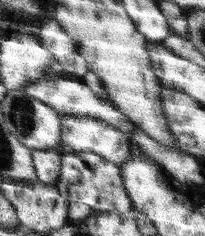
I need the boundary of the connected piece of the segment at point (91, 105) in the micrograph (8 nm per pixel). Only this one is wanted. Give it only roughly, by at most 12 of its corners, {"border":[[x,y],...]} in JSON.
{"border":[[39,80],[23,91],[62,115],[126,134],[135,124],[83,80]]}

